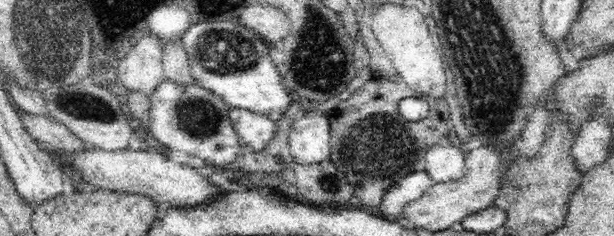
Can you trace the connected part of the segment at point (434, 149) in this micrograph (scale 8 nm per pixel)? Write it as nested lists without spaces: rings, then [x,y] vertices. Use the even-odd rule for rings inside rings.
[[[450,143],[429,146],[425,159],[427,174],[437,183],[454,181],[467,171],[466,154]]]

